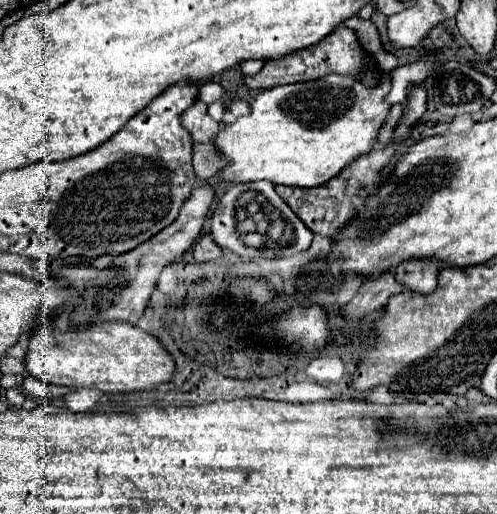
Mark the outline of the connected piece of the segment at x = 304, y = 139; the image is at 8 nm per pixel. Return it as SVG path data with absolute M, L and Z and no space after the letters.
M390 73L378 75L378 83L368 87L360 81L358 75L326 75L306 83L278 85L258 93L252 101L252 113L246 117L238 117L234 123L220 125L220 133L216 137L216 147L230 161L228 167L220 171L220 175L228 181L250 183L250 181L272 181L274 185L290 185L290 187L318 187L336 177L344 167L356 161L360 155L366 155L374 149L380 127L386 123L390 113L390 103L386 103L386 95L390 93L392 77Z

